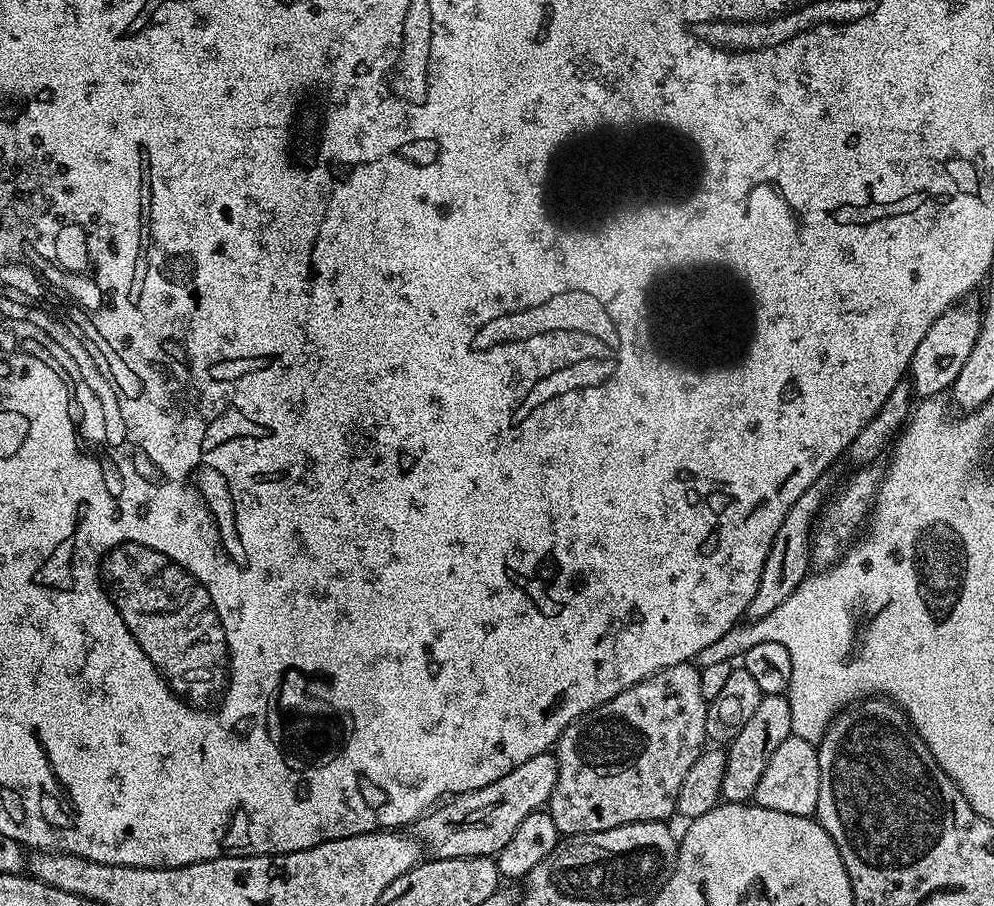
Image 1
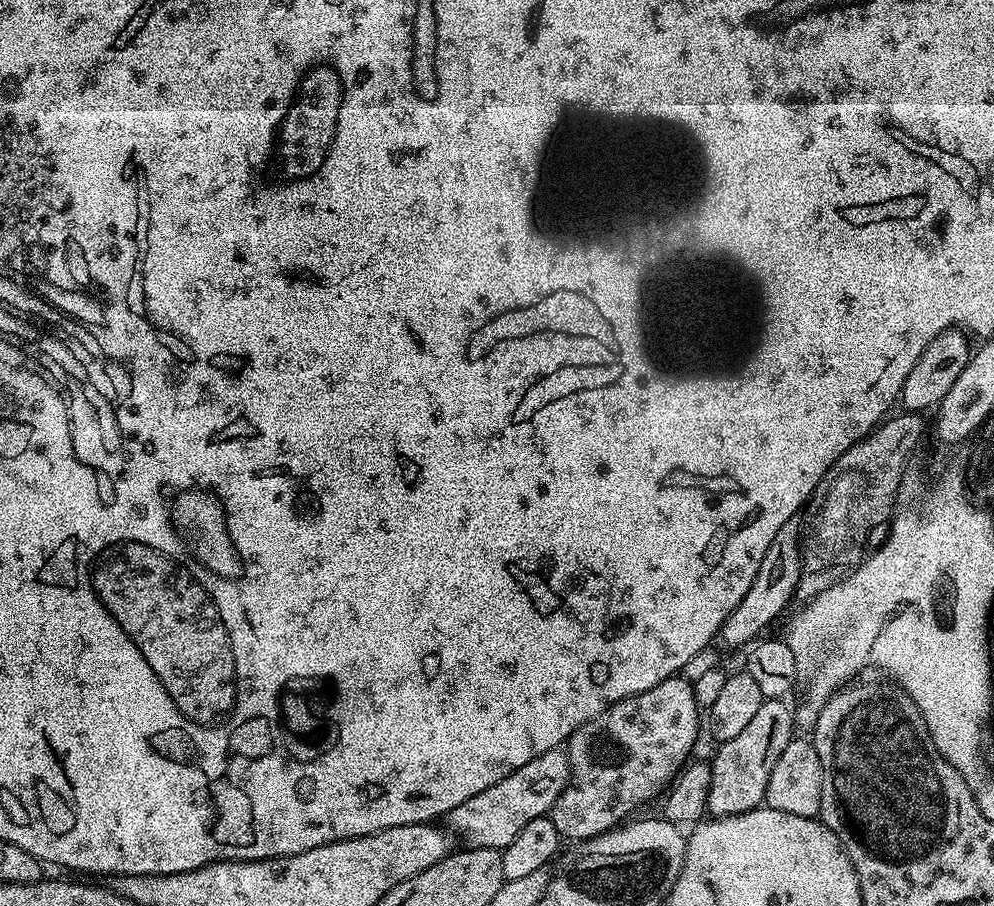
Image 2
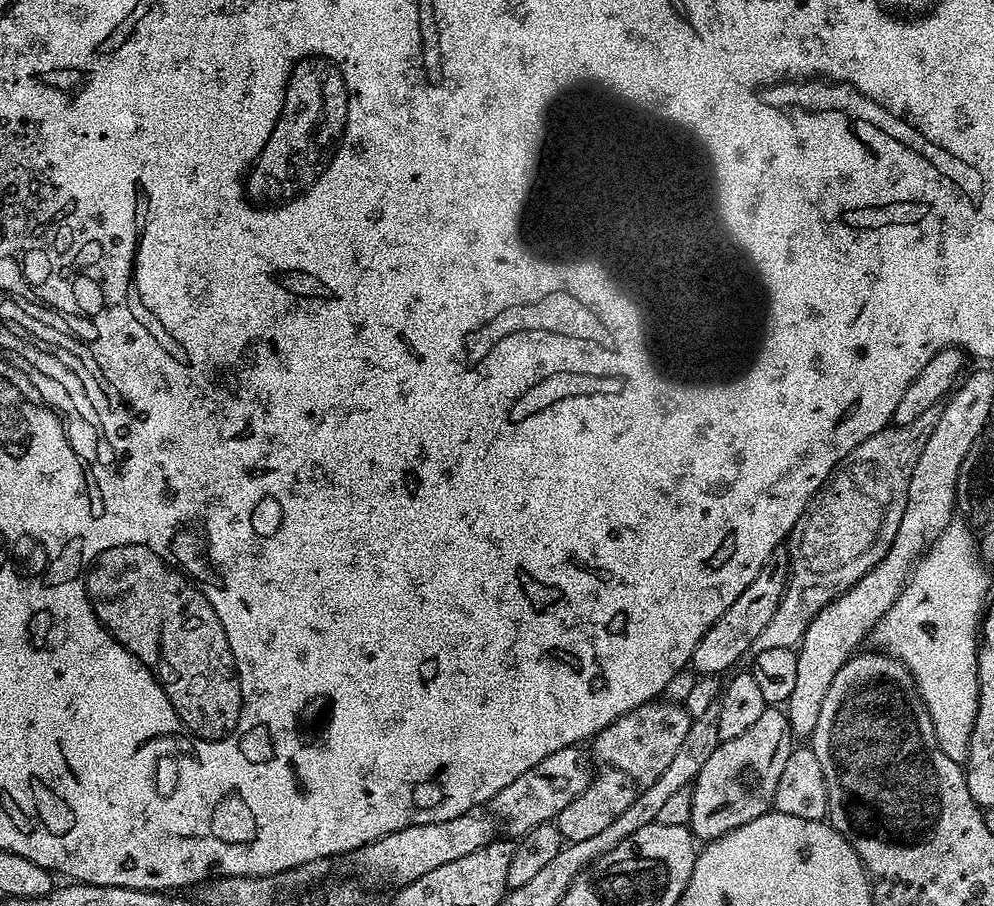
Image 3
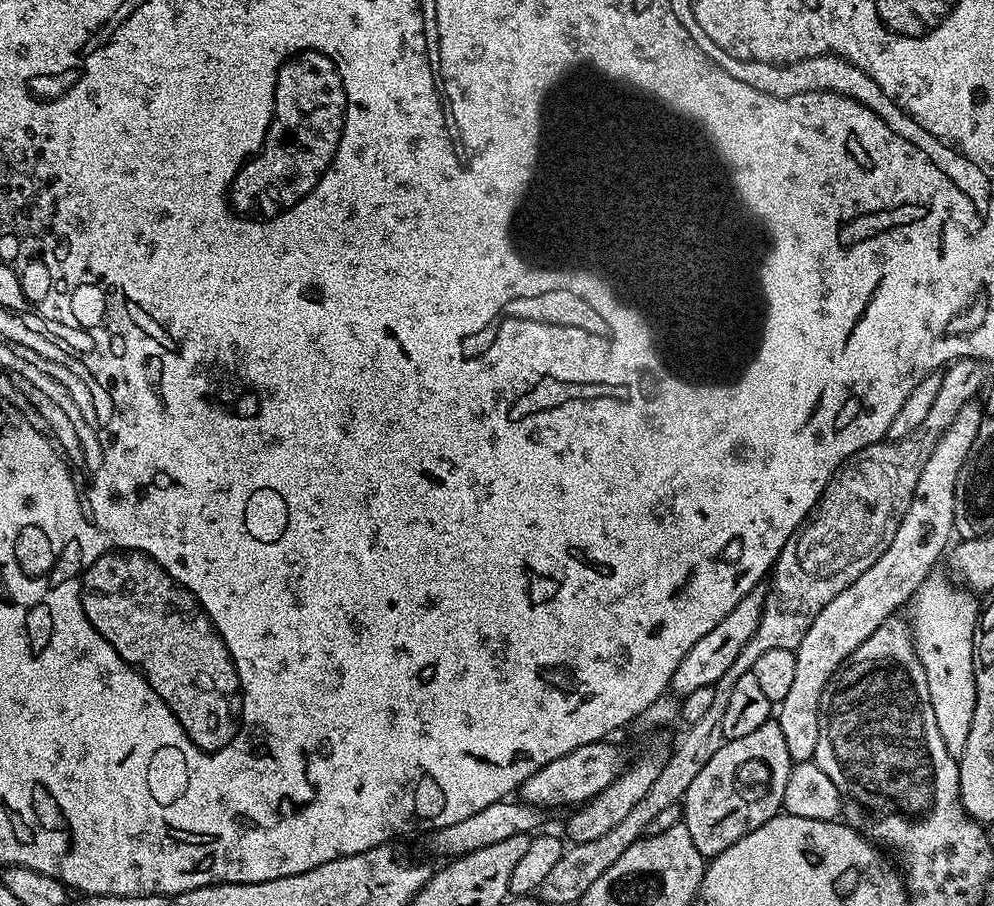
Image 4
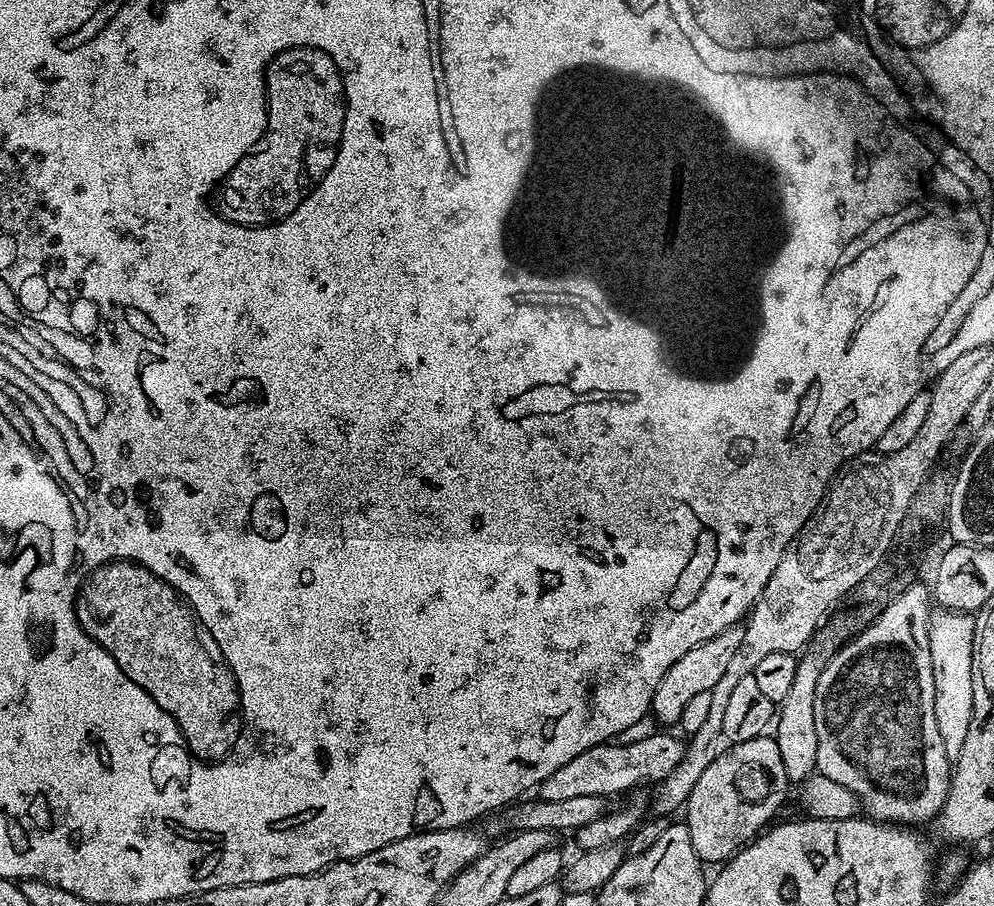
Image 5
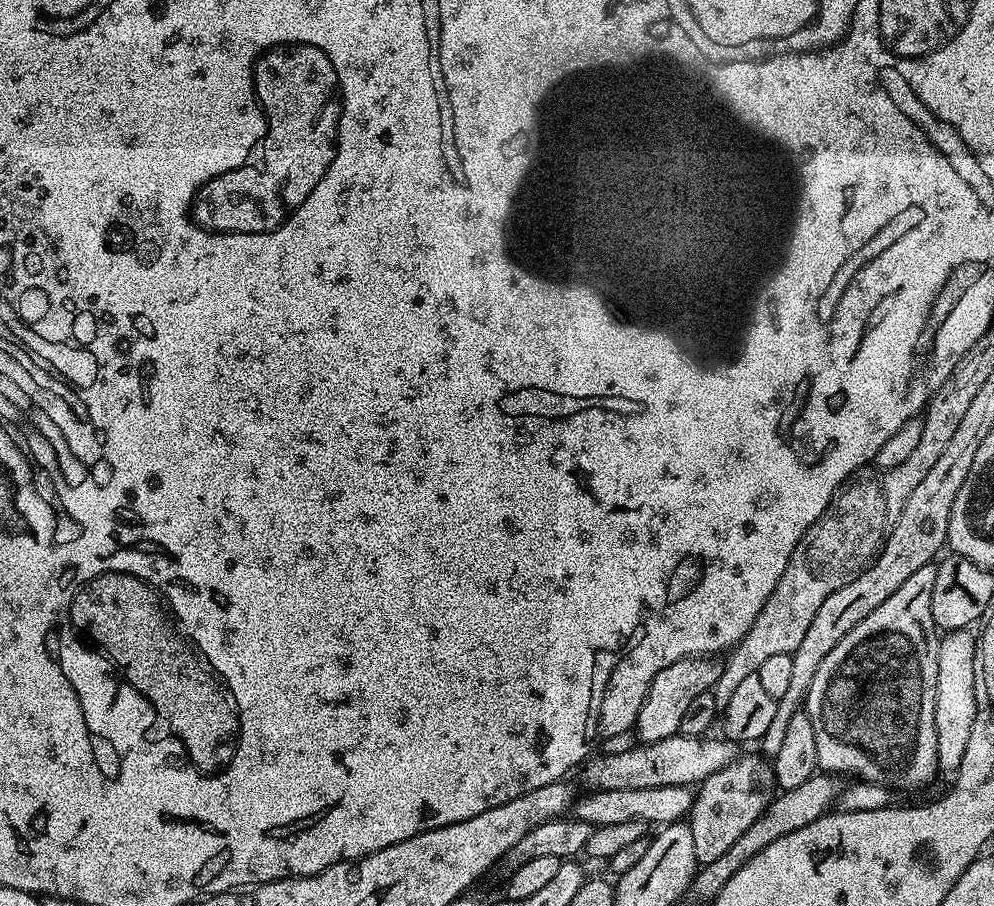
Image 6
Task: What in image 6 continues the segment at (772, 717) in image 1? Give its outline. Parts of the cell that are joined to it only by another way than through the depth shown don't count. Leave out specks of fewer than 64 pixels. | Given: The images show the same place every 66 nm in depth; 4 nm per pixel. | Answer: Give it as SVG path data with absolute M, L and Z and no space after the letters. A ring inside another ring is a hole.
M756 754L756 756L737 755L736 760L730 762L730 766L722 766L722 770L710 774L710 778L701 782L694 792L692 810L686 817L686 823L694 834L694 858L697 865L703 866L716 861L717 858L722 858L722 854L726 854L726 850L730 850L730 846L734 846L736 839L753 822L758 822L758 818L772 801L777 788L773 765L760 754Z

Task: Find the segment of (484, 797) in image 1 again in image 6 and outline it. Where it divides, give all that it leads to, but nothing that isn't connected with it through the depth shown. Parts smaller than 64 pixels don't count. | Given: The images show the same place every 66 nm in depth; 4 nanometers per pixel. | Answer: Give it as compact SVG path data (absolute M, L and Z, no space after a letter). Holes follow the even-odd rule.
M699 736L662 738L662 742L639 743L622 754L596 754L584 761L584 780L592 790L650 790L658 786L699 786L710 774L730 766L738 755L737 745L727 738L708 740Z

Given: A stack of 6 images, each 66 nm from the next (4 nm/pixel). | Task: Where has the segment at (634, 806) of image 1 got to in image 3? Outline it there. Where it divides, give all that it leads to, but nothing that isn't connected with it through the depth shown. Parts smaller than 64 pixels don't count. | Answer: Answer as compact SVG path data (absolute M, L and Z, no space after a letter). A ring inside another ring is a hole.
M657 698L650 704L643 704L626 714L622 714L610 726L606 726L601 732L597 732L590 741L590 759L594 765L594 775L592 781L562 810L555 818L556 829L562 833L565 841L570 844L577 844L586 838L594 838L594 834L599 834L622 814L622 810L627 810L633 804L634 798L642 794L642 790L647 790L649 786L654 786L658 782L658 777L662 775L662 770L674 762L674 754L678 754L678 749L682 746L686 734L690 734L690 726L693 717L688 715L683 704L672 704L663 698Z

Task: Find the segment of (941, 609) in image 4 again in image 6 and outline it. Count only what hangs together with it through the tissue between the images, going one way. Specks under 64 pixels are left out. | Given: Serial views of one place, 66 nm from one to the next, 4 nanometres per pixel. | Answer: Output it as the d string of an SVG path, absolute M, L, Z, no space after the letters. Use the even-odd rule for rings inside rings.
M955 628L952 632L944 632L939 637L940 653L938 654L938 686L936 687L936 705L934 706L934 730L938 730L938 762L941 769L948 774L955 773L962 762L962 754L966 754L966 742L970 742L970 730L974 726L974 714L976 713L976 699L974 698L974 658L976 657L976 637L975 631L966 628Z

